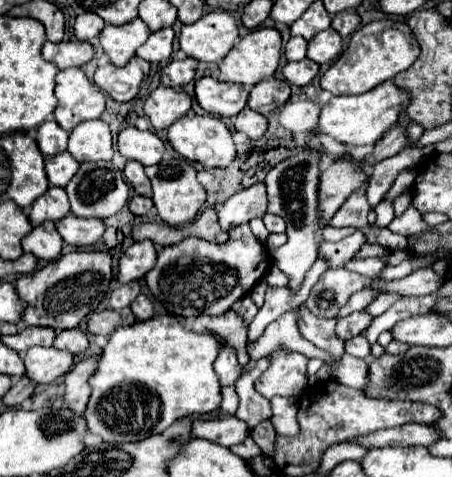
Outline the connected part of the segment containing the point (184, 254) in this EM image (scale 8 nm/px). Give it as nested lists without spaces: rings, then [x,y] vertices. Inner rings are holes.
[[[246,223],[230,229],[230,241],[224,245],[216,245],[198,237],[188,237],[178,245],[160,247],[158,263],[146,275],[146,283],[152,295],[174,315],[220,315],[228,311],[234,301],[248,295],[250,289],[266,275],[266,271],[266,245],[252,235],[250,225]]]

